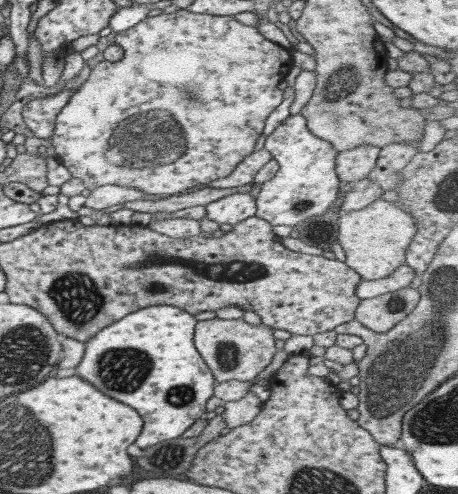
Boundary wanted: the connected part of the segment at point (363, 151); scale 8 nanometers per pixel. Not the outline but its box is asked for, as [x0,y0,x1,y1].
[336,145,380,187]

